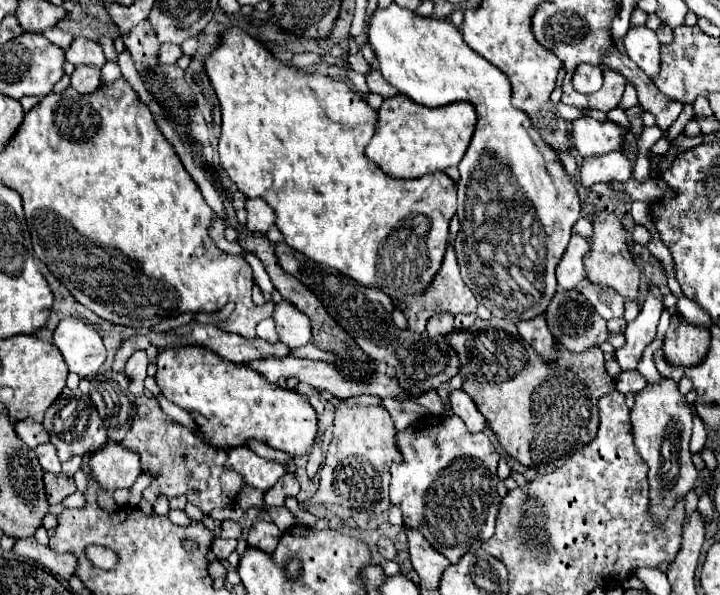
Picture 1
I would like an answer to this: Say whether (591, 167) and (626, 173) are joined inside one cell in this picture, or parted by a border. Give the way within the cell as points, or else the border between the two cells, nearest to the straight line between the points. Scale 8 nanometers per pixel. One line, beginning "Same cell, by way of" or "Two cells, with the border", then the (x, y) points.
Same cell, by way of (608, 170)

